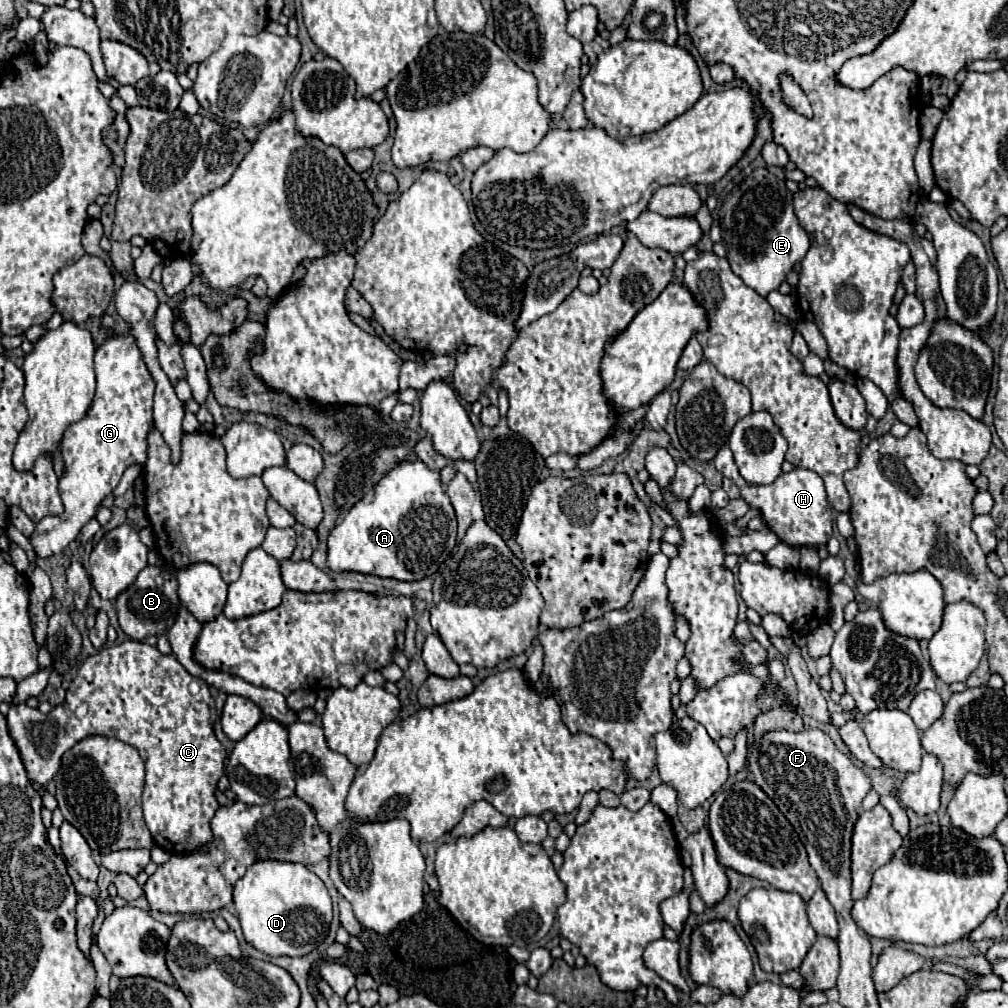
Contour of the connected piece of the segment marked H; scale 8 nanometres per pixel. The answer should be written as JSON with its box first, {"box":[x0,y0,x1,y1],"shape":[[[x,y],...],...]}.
{"box":[714,446,832,548],"shape":[[[722,446],[722,450],[718,450],[718,454],[714,456],[714,466],[726,478],[732,478],[738,484],[738,488],[742,490],[742,498],[746,502],[750,502],[752,508],[758,508],[762,512],[768,526],[778,534],[778,538],[784,544],[796,546],[796,548],[800,548],[800,546],[818,548],[818,546],[826,544],[828,538],[832,536],[832,508],[826,500],[824,482],[816,472],[806,470],[806,468],[794,468],[788,474],[780,474],[768,486],[750,486],[740,478],[728,446]]]}

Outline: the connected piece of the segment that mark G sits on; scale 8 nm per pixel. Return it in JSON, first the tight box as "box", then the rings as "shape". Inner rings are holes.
{"box":[30,332,154,558],"shape":[[[112,332],[96,350],[96,396],[86,416],[66,428],[62,438],[64,472],[60,476],[60,496],[64,502],[64,514],[48,516],[38,522],[30,542],[36,556],[46,558],[62,552],[76,540],[80,528],[96,516],[100,502],[118,486],[126,468],[138,464],[146,466],[148,434],[152,430],[152,398],[154,378],[146,370],[146,362],[134,336],[130,332]]]}

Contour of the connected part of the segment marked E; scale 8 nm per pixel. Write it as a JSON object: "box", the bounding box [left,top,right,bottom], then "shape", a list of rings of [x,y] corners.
{"box":[722,168,810,296],"shape":[[[758,168],[740,186],[736,186],[724,202],[722,244],[730,254],[730,266],[746,286],[760,296],[768,296],[786,280],[786,274],[796,266],[810,248],[810,236],[802,230],[794,214],[792,192],[786,188],[784,170]]]}

